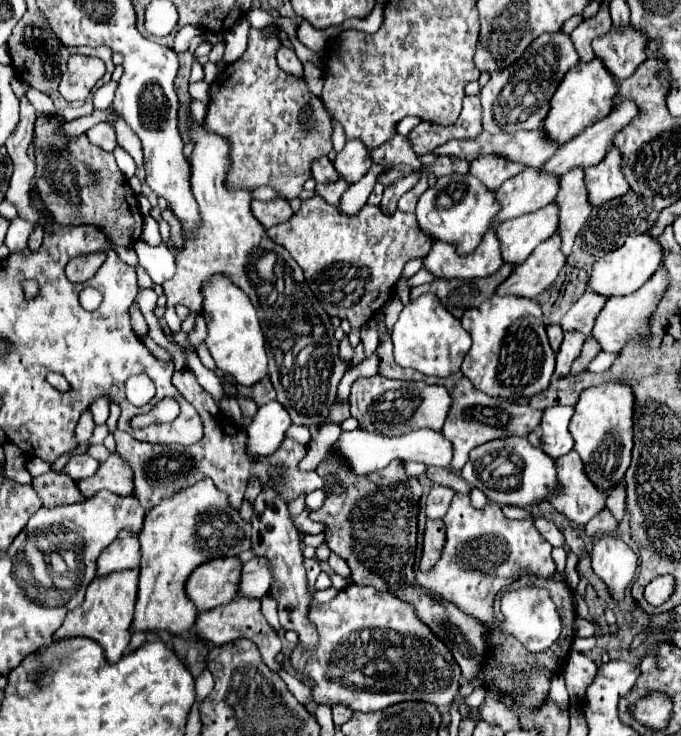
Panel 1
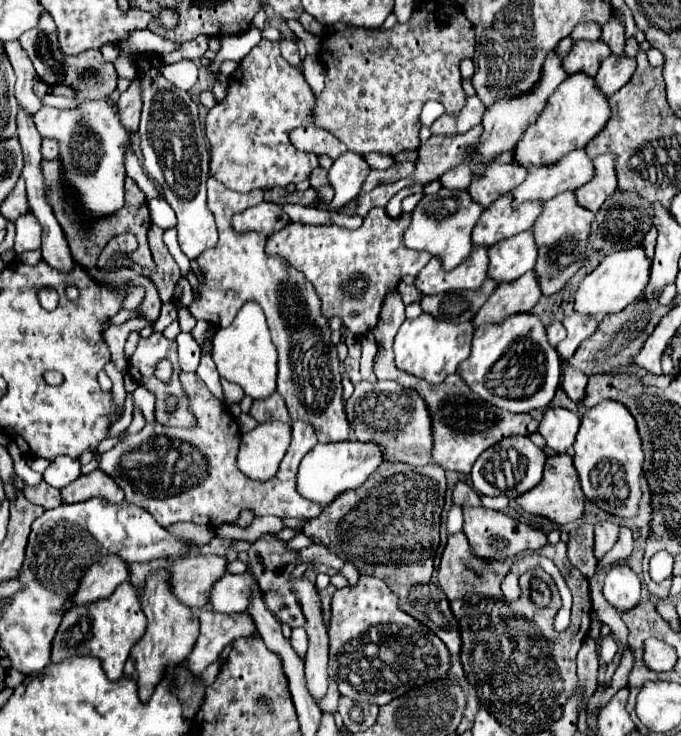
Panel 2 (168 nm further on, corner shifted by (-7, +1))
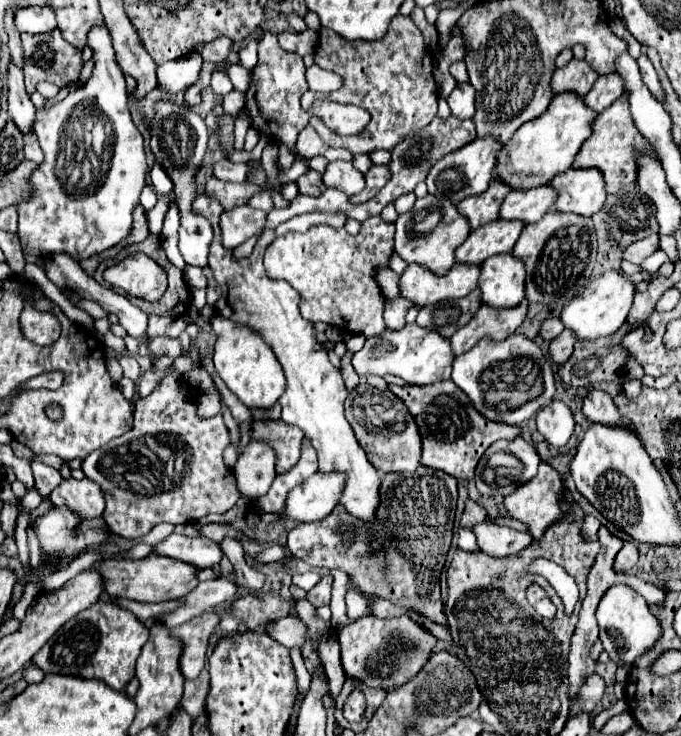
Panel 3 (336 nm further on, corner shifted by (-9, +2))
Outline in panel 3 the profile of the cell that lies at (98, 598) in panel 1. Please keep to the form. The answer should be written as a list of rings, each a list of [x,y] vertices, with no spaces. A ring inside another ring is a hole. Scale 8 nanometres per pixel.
[[[97,601],[89,609],[77,613],[77,617],[69,619],[53,639],[41,647],[37,657],[33,657],[33,665],[43,673],[101,679],[111,689],[123,691],[135,677],[135,661],[147,643],[147,637],[149,631],[133,613],[117,607],[113,601]]]

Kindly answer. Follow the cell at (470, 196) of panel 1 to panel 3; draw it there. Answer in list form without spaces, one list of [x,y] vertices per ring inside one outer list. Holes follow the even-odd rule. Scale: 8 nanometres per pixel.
[[[433,195],[417,199],[415,207],[409,213],[403,213],[403,215],[397,217],[395,227],[397,227],[397,233],[395,233],[395,253],[405,263],[417,263],[417,265],[429,269],[435,275],[445,275],[453,267],[453,263],[455,263],[455,249],[471,233],[467,219],[457,213],[455,205],[451,201],[447,201],[447,199],[437,199]],[[421,215],[431,217],[431,223],[435,223],[439,219],[429,233],[421,231]]]

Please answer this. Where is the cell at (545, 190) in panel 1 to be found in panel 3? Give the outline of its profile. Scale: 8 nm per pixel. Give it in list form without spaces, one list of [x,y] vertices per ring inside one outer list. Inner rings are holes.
[[[495,219],[489,225],[475,229],[467,241],[457,249],[455,261],[467,265],[481,265],[485,259],[501,253],[511,253],[523,229],[521,221]]]

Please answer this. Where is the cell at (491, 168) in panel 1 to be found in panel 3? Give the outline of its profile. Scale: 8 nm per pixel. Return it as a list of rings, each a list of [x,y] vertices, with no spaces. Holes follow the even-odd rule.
[[[493,179],[489,189],[481,195],[471,195],[467,199],[463,199],[461,203],[457,203],[457,211],[469,221],[469,227],[471,229],[477,229],[489,221],[495,221],[499,217],[499,207],[501,207],[501,201],[505,199],[505,195],[509,193],[511,189]]]

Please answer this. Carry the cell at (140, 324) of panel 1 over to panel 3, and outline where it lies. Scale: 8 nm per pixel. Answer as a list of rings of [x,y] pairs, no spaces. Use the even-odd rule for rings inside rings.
[[[123,357],[121,361],[121,367],[123,367],[123,375],[125,377],[129,377],[129,379],[133,379],[133,381],[137,381],[137,377],[139,377],[139,363],[133,359],[133,357]]]

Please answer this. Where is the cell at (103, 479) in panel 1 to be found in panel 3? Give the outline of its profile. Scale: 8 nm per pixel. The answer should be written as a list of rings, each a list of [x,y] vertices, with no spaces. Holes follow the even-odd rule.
[[[63,479],[57,489],[51,493],[51,503],[55,507],[65,505],[69,507],[77,517],[91,519],[91,517],[101,517],[105,509],[105,499],[103,491],[97,483],[89,479]]]

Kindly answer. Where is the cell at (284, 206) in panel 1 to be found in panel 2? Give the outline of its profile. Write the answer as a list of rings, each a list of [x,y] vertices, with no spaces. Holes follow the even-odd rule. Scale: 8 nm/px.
[[[261,202],[233,216],[235,230],[243,230],[243,232],[255,230],[255,232],[263,232],[265,236],[271,236],[273,232],[285,228],[287,224],[289,224],[289,216],[285,214],[283,206],[273,202]]]

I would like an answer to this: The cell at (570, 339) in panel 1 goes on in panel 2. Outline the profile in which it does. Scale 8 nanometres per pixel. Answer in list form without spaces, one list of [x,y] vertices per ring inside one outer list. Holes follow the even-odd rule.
[[[561,360],[561,370],[563,370],[563,390],[565,394],[579,402],[585,394],[585,386],[587,386],[587,376],[581,372],[581,370],[575,370],[569,360]]]

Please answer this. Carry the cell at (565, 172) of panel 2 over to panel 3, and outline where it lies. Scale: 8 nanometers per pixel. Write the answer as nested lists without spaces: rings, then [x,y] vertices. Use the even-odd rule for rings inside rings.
[[[549,185],[527,189],[527,191],[511,189],[511,193],[505,197],[501,205],[499,217],[505,221],[519,219],[525,225],[537,223],[553,207],[555,199],[557,199],[557,193],[549,189]]]

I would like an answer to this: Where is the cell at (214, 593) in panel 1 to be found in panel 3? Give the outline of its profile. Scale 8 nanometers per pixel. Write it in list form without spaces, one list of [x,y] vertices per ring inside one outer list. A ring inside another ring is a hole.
[[[149,555],[145,559],[103,559],[93,565],[97,573],[103,577],[105,593],[111,597],[127,597],[133,601],[143,601],[143,603],[161,603],[169,599],[183,599],[193,587],[197,587],[197,577],[195,577],[195,567],[187,565],[183,561],[171,559],[171,557],[161,557],[161,555]]]

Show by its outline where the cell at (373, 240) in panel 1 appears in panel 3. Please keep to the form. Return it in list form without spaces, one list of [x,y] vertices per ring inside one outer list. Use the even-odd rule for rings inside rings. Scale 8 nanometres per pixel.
[[[380,215],[370,217],[362,223],[360,232],[353,237],[344,228],[329,225],[315,225],[305,233],[285,233],[277,237],[265,253],[265,271],[271,279],[283,279],[301,295],[301,317],[307,321],[323,321],[327,325],[339,327],[341,331],[363,333],[365,337],[381,335],[385,329],[383,307],[385,299],[379,285],[375,283],[375,269],[389,265],[389,255],[393,253],[394,223],[383,221]]]

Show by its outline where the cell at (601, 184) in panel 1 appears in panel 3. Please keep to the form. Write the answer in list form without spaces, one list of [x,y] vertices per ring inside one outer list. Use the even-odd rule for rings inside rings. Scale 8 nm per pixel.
[[[567,169],[551,181],[551,187],[557,191],[557,211],[583,217],[595,215],[607,197],[603,175],[597,169]]]

